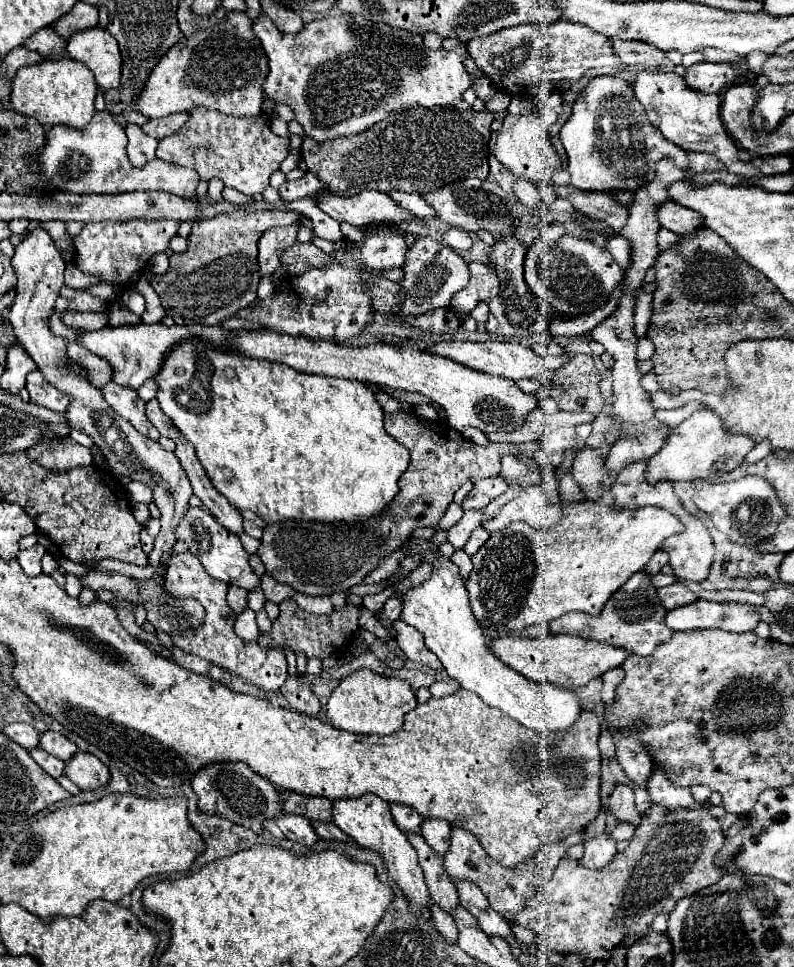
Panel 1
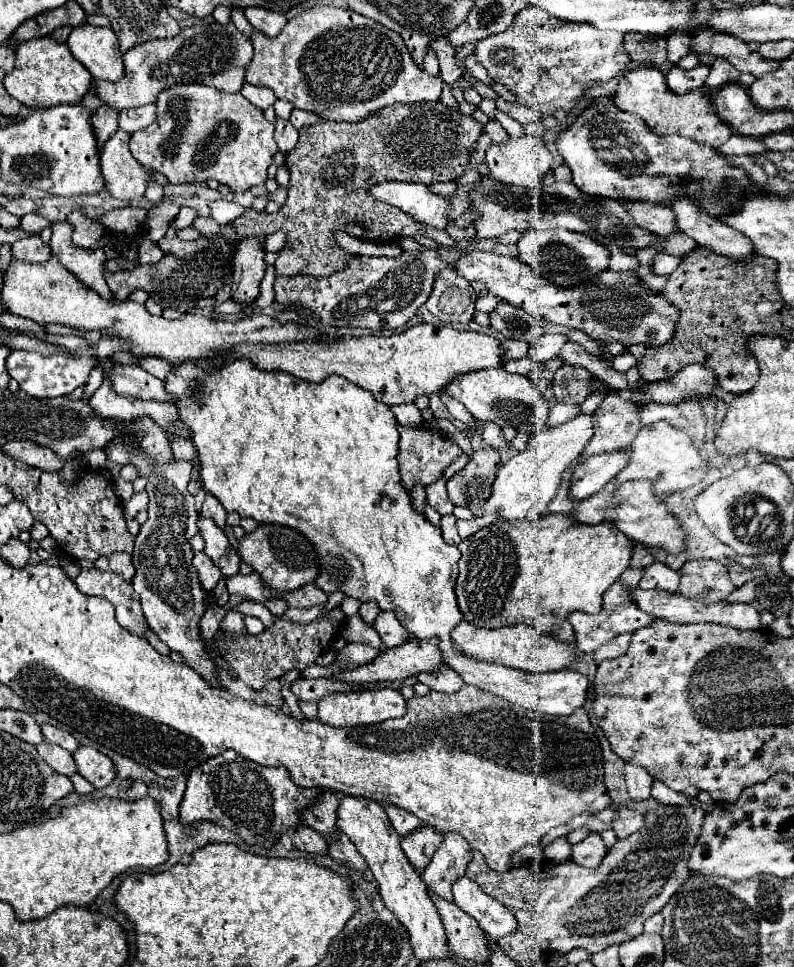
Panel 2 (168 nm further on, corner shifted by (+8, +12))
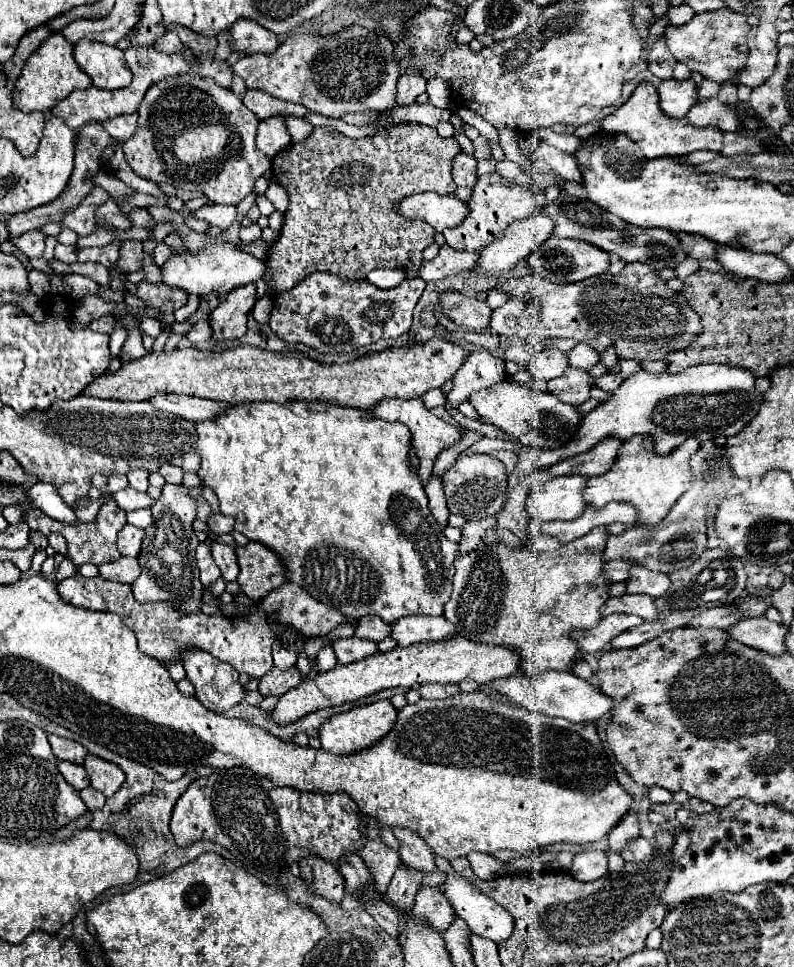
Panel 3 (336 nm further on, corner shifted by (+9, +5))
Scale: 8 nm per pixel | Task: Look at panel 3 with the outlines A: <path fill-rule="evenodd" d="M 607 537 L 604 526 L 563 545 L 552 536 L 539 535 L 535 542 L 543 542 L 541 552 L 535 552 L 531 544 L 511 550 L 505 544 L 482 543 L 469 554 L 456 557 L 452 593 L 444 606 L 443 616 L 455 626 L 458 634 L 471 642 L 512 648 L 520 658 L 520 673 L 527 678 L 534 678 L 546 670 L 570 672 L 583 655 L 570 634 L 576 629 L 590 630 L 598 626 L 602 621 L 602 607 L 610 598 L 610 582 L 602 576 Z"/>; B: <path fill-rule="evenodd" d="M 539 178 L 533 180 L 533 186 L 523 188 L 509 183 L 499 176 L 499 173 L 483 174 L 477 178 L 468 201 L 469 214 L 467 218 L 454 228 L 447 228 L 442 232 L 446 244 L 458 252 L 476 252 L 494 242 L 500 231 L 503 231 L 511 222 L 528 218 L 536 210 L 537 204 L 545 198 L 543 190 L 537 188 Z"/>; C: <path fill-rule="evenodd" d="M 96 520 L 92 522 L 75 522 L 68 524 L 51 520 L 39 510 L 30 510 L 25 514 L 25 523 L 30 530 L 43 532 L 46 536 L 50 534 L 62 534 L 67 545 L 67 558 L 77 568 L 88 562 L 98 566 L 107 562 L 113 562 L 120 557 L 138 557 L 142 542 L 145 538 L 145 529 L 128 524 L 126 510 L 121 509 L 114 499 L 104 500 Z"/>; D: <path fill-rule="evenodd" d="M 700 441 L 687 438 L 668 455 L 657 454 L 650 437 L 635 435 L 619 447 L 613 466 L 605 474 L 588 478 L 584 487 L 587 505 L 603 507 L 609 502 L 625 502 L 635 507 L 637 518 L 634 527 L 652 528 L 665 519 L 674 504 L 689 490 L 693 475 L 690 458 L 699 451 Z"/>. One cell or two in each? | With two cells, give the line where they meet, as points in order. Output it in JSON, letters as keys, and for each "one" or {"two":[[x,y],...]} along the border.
{"A":"one","B":"one","C":{"two":[[127,522],[118,532],[116,539],[116,548],[121,556]]},"D":"one"}

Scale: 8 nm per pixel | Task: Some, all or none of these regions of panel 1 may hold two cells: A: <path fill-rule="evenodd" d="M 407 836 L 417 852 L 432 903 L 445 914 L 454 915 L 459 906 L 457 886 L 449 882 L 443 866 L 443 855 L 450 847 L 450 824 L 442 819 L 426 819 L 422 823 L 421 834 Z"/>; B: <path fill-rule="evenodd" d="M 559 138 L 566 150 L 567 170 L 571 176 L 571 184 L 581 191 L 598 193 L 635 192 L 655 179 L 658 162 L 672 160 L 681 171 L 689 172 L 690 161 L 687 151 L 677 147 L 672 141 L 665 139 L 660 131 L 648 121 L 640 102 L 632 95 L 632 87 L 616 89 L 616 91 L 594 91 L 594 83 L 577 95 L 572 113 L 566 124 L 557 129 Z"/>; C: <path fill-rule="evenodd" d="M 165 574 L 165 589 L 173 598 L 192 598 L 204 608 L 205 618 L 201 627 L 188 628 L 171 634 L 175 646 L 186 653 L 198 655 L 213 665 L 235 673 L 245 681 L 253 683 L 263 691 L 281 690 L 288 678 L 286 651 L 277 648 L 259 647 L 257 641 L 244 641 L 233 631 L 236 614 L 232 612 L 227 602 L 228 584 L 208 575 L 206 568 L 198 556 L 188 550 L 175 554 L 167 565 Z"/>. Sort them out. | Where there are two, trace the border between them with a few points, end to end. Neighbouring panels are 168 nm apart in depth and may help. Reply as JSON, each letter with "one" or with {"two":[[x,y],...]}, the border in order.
{"A":{"two":[[421,833],[421,837],[428,847],[434,853],[442,856]]},"B":"one","C":"one"}

